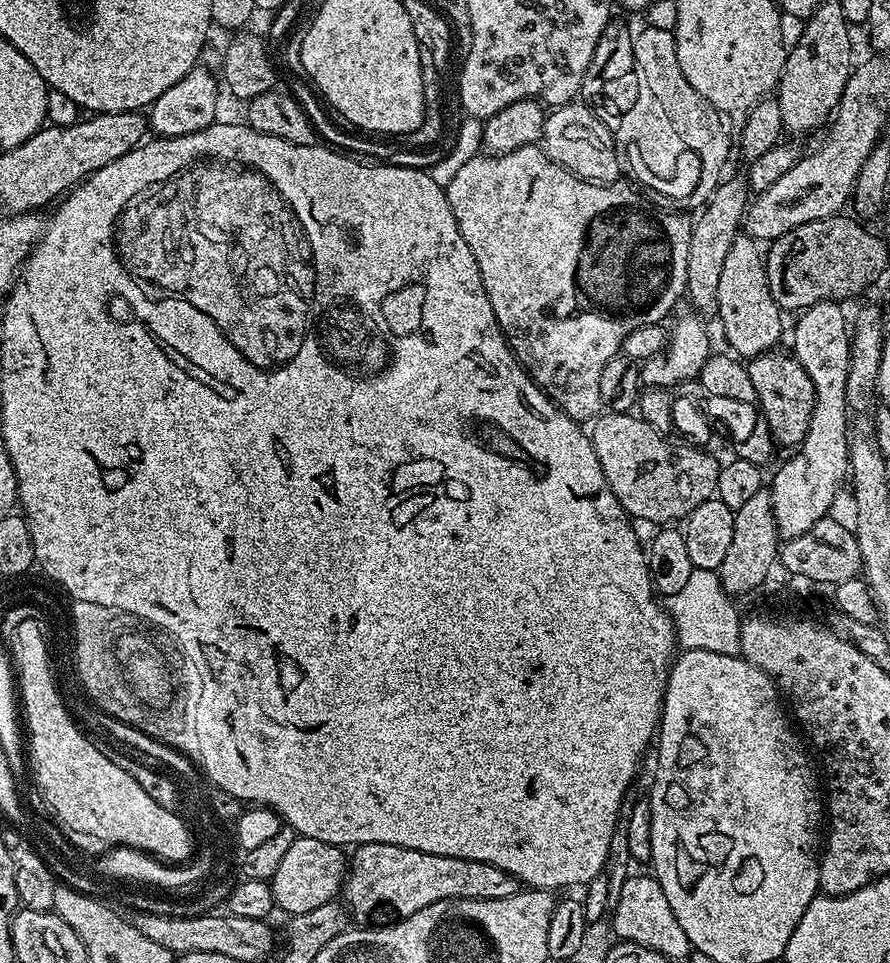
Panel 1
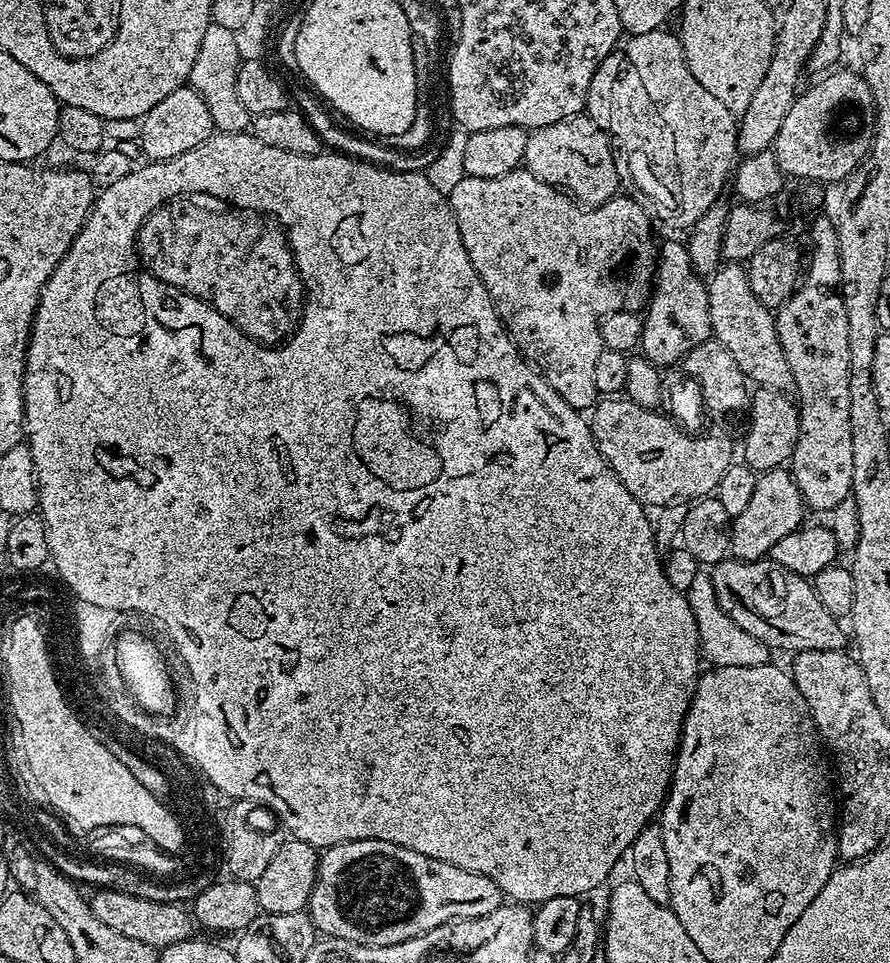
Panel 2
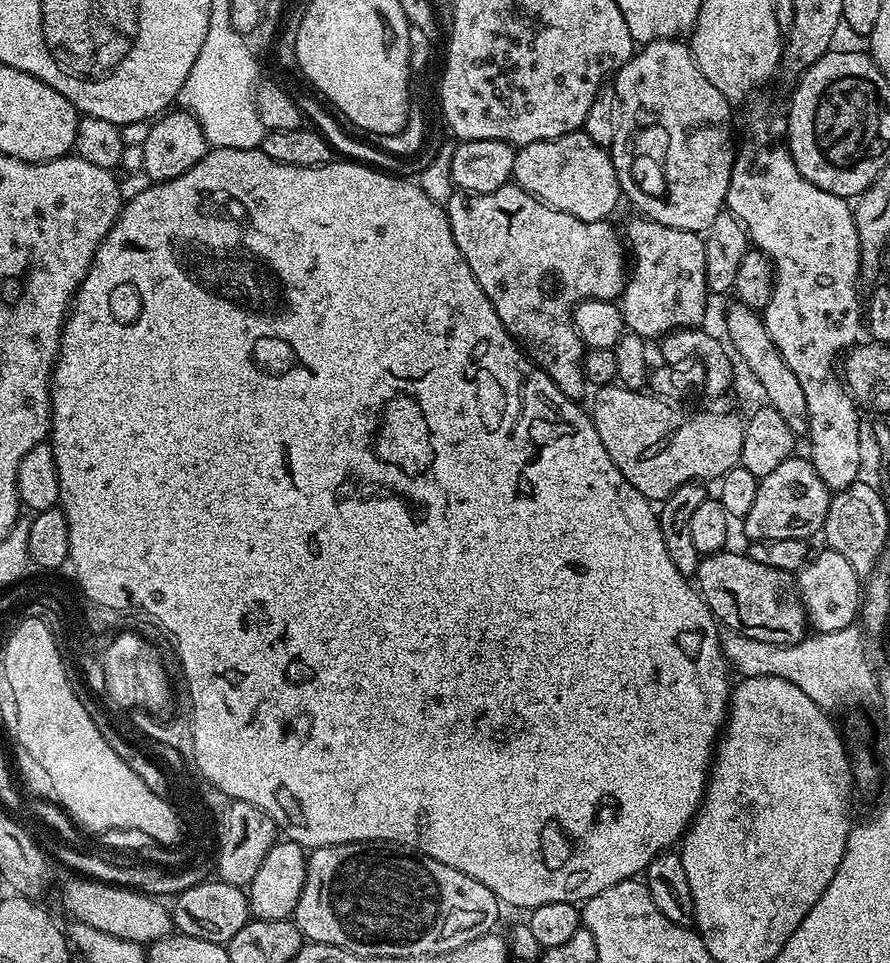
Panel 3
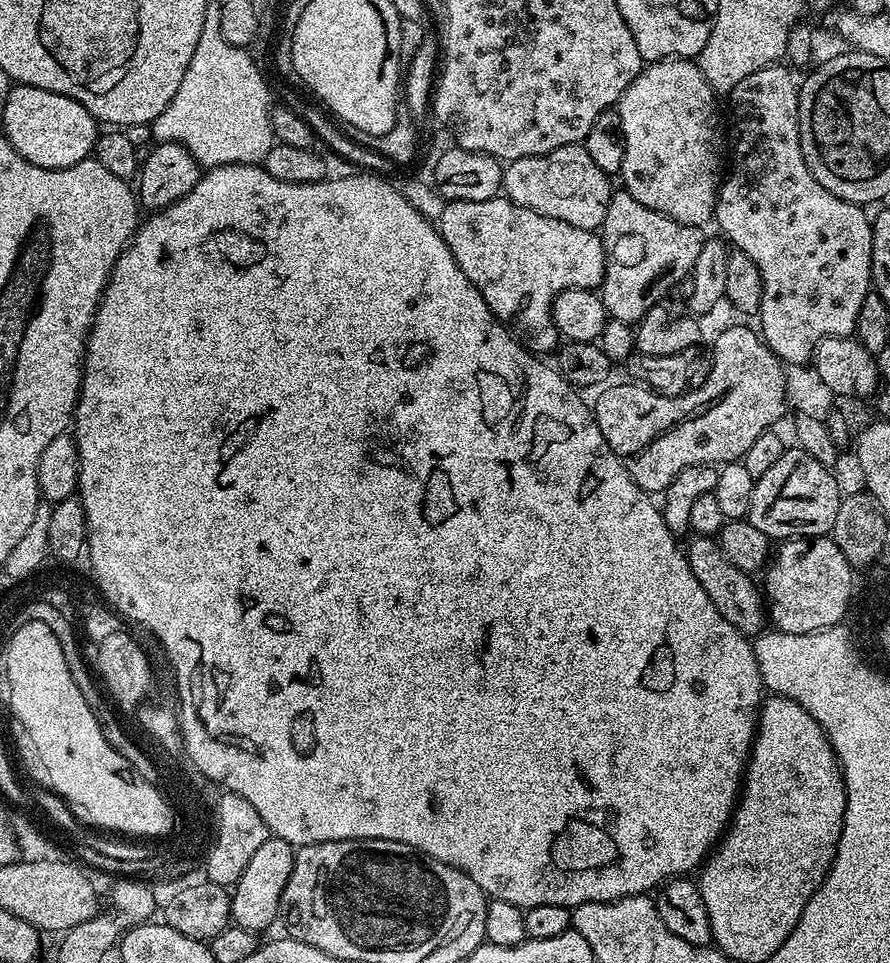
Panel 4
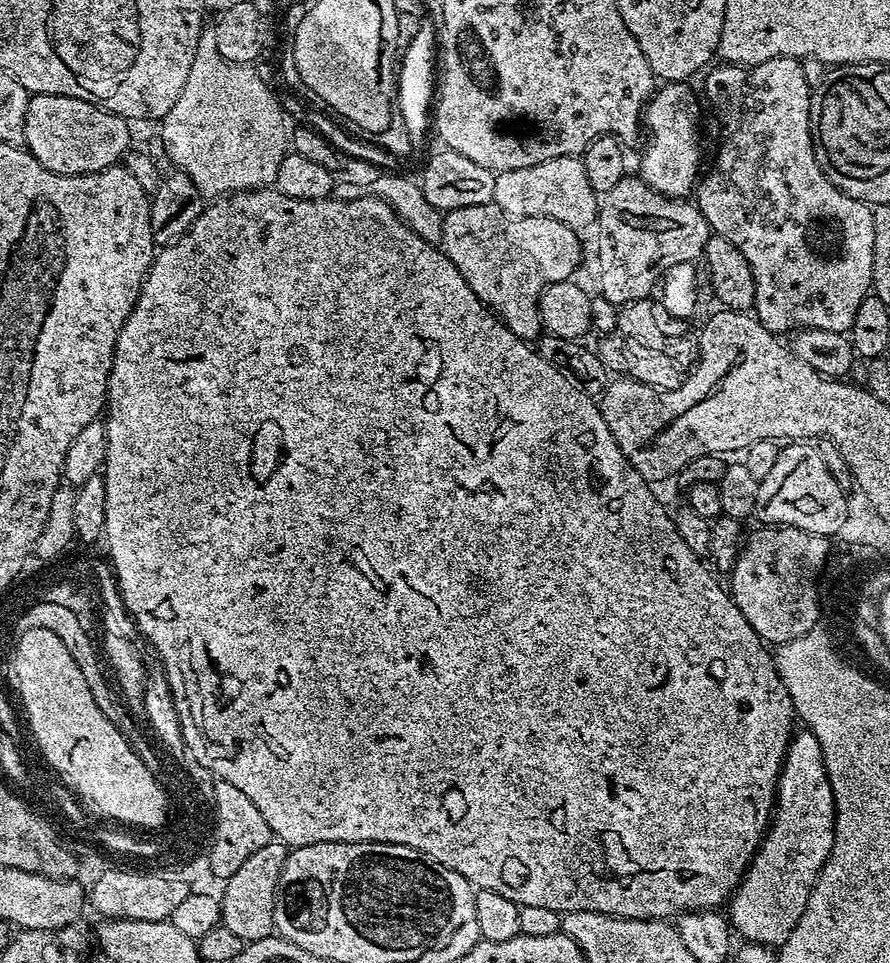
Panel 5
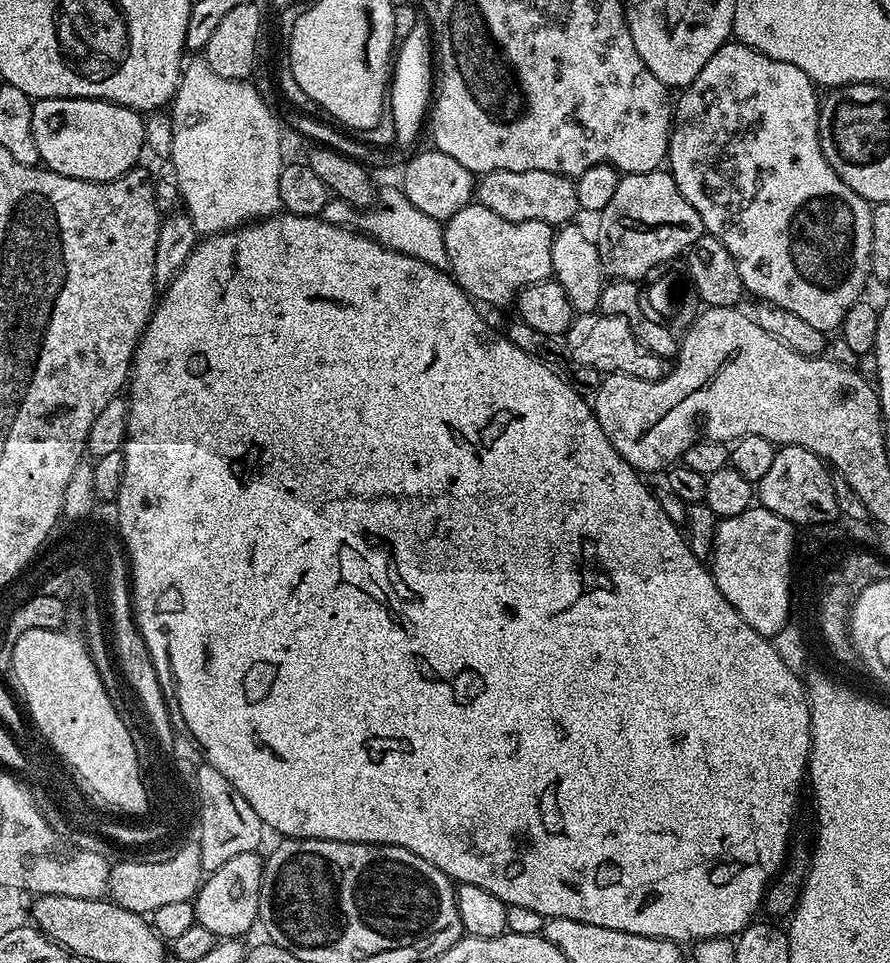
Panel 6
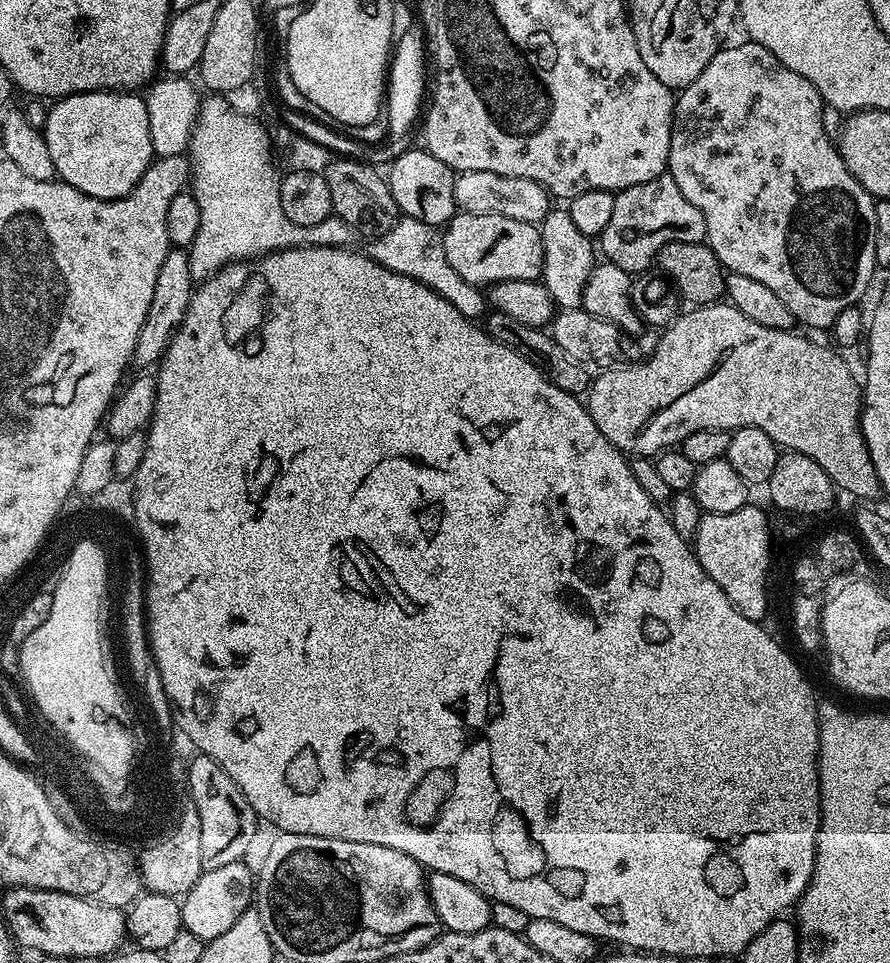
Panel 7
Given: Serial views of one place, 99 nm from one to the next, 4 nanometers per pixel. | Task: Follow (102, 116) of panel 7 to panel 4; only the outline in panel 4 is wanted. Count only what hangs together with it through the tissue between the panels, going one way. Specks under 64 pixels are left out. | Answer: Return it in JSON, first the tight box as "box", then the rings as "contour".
{"box":[2,84,98,168],"contour":[[[16,84],[9,87],[7,104],[2,109],[2,135],[26,162],[43,168],[69,168],[95,153],[98,121],[82,102],[42,90],[38,86]]]}

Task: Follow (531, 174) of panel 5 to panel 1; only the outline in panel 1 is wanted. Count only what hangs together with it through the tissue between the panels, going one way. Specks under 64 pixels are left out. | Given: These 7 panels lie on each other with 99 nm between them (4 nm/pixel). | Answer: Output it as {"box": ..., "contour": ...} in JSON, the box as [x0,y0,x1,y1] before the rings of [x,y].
{"box":[543,102,622,184],"contour":[[[583,102],[553,107],[544,118],[543,150],[553,162],[582,180],[592,184],[615,184],[621,179],[622,163],[616,153],[613,129],[604,124],[607,123]]]}

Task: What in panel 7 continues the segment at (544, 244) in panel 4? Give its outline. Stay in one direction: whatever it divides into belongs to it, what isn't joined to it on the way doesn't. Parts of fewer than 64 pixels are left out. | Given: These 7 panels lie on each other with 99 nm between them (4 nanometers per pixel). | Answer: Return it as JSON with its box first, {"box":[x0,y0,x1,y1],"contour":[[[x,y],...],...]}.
{"box":[442,211,542,286],"contour":[[[457,211],[442,232],[450,266],[477,286],[491,286],[503,280],[540,280],[542,238],[535,224],[518,222],[497,212],[470,214]]]}

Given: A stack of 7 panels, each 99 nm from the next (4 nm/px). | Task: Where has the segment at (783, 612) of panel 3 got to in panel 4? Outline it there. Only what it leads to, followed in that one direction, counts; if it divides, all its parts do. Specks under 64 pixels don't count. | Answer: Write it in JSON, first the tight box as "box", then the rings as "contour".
{"box":[686,535,766,634],"contour":[[[693,535],[688,542],[686,555],[690,562],[690,570],[694,570],[694,578],[698,578],[698,583],[702,586],[702,590],[706,590],[710,602],[718,606],[722,618],[726,618],[730,626],[745,634],[759,634],[765,631],[766,600],[762,595],[761,585],[757,581],[755,584],[752,581],[755,579],[749,573],[735,568],[720,552],[713,537]]]}

